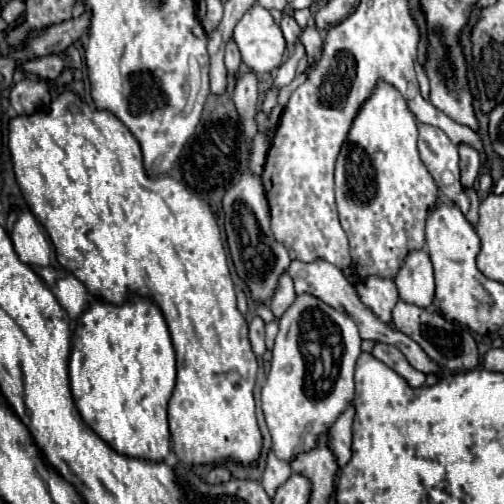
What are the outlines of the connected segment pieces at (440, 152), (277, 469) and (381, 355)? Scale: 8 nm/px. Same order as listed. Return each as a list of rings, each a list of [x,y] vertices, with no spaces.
[[[421,123],[421,125],[419,125],[419,155],[421,155],[423,163],[427,165],[429,173],[433,175],[433,179],[435,179],[439,191],[441,191],[447,199],[451,199],[457,207],[461,207],[463,215],[475,225],[475,223],[477,223],[479,199],[477,199],[475,189],[467,189],[467,193],[465,193],[465,189],[463,189],[463,185],[461,185],[457,145],[451,143],[451,139],[449,139],[441,129],[437,129],[437,127],[433,127],[433,125],[425,125],[425,123]]]
[[[267,451],[267,465],[265,465],[261,483],[263,483],[263,487],[265,487],[265,491],[267,491],[269,497],[275,495],[277,487],[279,487],[281,483],[285,483],[285,481],[289,479],[289,475],[291,475],[289,463],[281,463],[281,461],[273,455],[273,451]]]
[[[375,343],[371,355],[375,355],[375,359],[379,359],[381,363],[385,363],[387,367],[391,367],[395,373],[399,373],[411,387],[421,387],[425,383],[425,375],[415,371],[405,355],[395,347],[395,345],[387,345],[387,343]]]

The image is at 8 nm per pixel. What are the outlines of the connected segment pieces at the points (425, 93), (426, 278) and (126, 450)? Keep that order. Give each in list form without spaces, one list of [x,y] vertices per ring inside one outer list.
[[[415,61],[415,72],[417,73],[417,81],[420,86],[421,95],[425,100],[429,100],[430,84],[427,76],[424,73],[422,66]]]
[[[425,249],[409,251],[403,261],[397,277],[395,277],[399,297],[407,303],[415,303],[419,307],[429,307],[435,295],[435,277],[433,265]]]
[[[131,293],[123,305],[95,301],[75,325],[73,353],[69,363],[71,391],[85,423],[115,451],[131,457],[163,461],[169,453],[167,403],[175,387],[175,349],[161,309],[143,295]]]

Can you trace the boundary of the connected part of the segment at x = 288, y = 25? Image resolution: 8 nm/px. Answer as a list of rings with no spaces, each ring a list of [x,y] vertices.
[[[283,13],[281,31],[283,31],[283,35],[285,35],[287,47],[293,51],[293,49],[295,49],[295,45],[299,43],[299,33],[301,33],[301,29],[297,27],[297,23],[295,23],[295,19],[293,19],[291,15],[285,15],[285,13]]]

